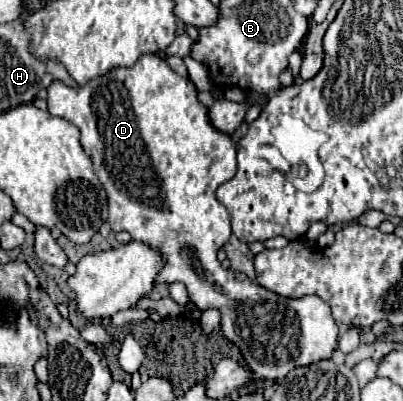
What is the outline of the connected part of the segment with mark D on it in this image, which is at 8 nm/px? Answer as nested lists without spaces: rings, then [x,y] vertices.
[[[141,55],[135,63],[135,67],[131,69],[123,69],[123,67],[117,67],[117,69],[111,69],[109,73],[105,75],[99,75],[91,81],[87,81],[85,85],[79,85],[79,87],[69,87],[65,85],[63,81],[55,79],[49,87],[47,87],[47,105],[49,105],[49,113],[51,115],[59,115],[59,117],[65,117],[67,121],[71,121],[73,125],[79,127],[81,131],[81,145],[85,149],[85,153],[91,157],[93,161],[93,167],[95,167],[95,173],[101,181],[101,185],[105,187],[107,191],[107,201],[109,201],[109,225],[111,229],[117,233],[117,231],[127,231],[135,241],[143,241],[143,243],[149,243],[151,247],[163,251],[167,255],[167,265],[163,267],[157,283],[175,283],[175,281],[181,281],[187,291],[189,291],[189,297],[191,301],[203,311],[203,309],[209,309],[209,307],[217,307],[221,309],[221,331],[223,335],[233,341],[247,365],[251,367],[251,371],[255,373],[257,379],[265,379],[265,381],[279,381],[283,379],[291,369],[295,367],[307,367],[307,365],[313,365],[317,361],[323,361],[323,359],[331,359],[333,351],[337,349],[337,323],[335,319],[331,317],[331,307],[319,299],[317,295],[311,295],[311,297],[299,297],[299,299],[289,299],[289,297],[281,297],[273,291],[267,291],[263,287],[259,287],[257,283],[253,283],[251,279],[247,279],[243,273],[231,273],[227,269],[223,269],[217,261],[217,251],[221,249],[221,243],[227,243],[229,237],[231,237],[231,215],[229,211],[225,209],[223,203],[217,201],[215,197],[215,191],[221,183],[229,181],[235,171],[237,171],[237,159],[235,159],[235,143],[231,139],[231,135],[227,133],[221,133],[213,127],[211,119],[209,119],[209,107],[203,105],[199,99],[197,99],[197,87],[193,85],[193,81],[189,77],[181,77],[177,75],[167,63],[165,59],[157,57],[157,55]]]

